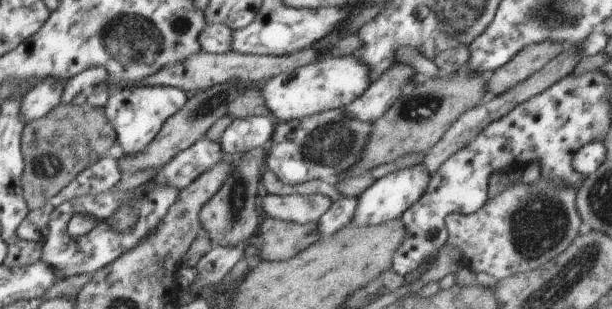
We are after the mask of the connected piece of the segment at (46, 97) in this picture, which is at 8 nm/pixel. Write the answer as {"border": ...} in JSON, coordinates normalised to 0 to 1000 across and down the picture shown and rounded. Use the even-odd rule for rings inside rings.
{"border":[[[80,249],[39,307],[36,375],[44,398],[72,382],[101,333],[105,272],[106,262],[96,252]]]}

